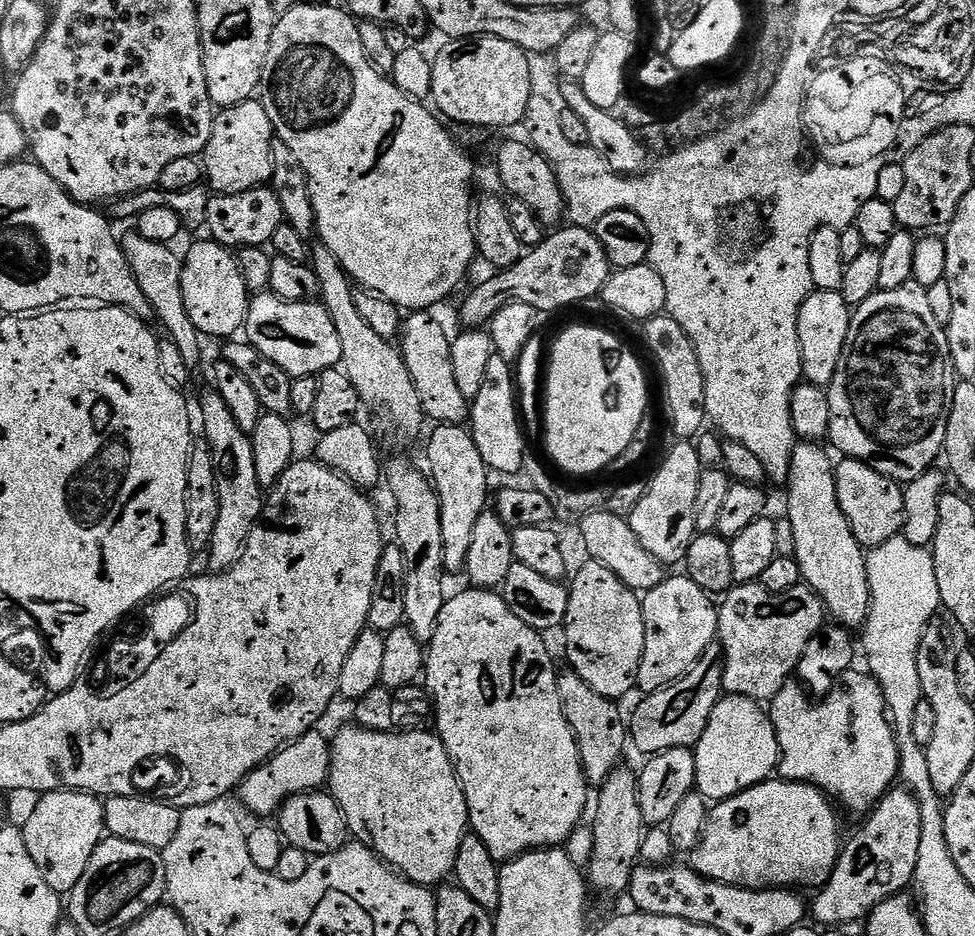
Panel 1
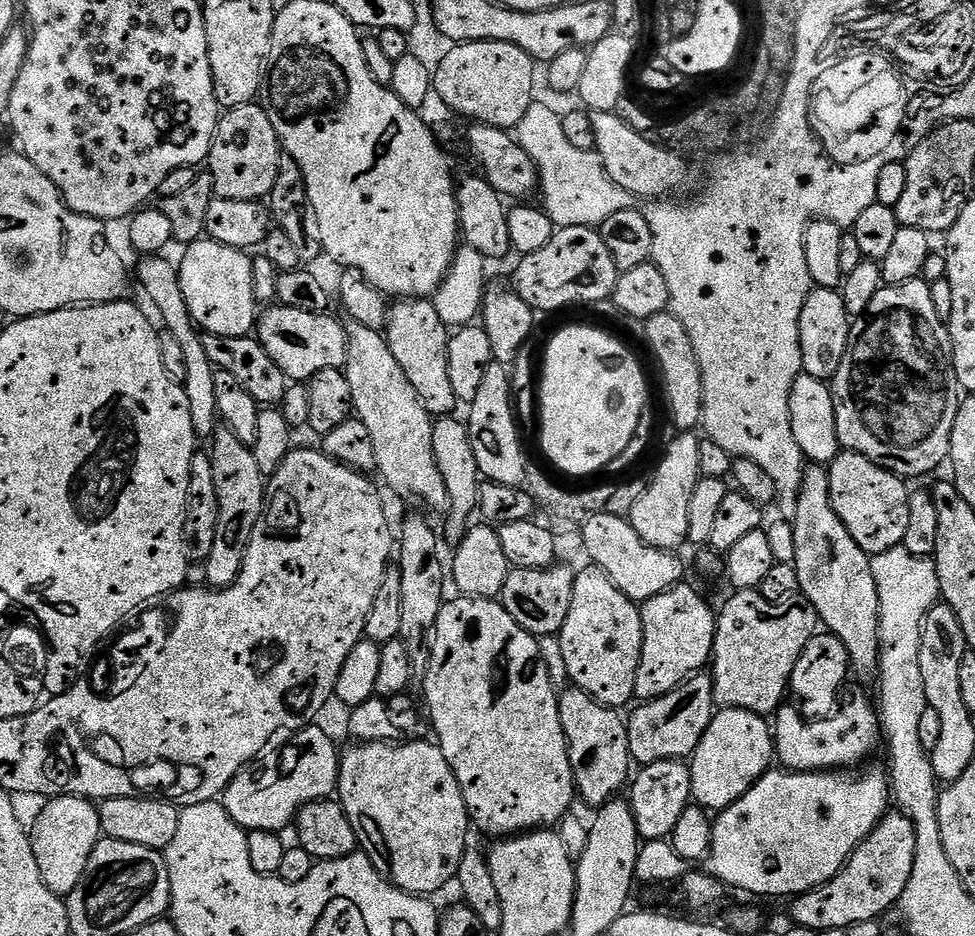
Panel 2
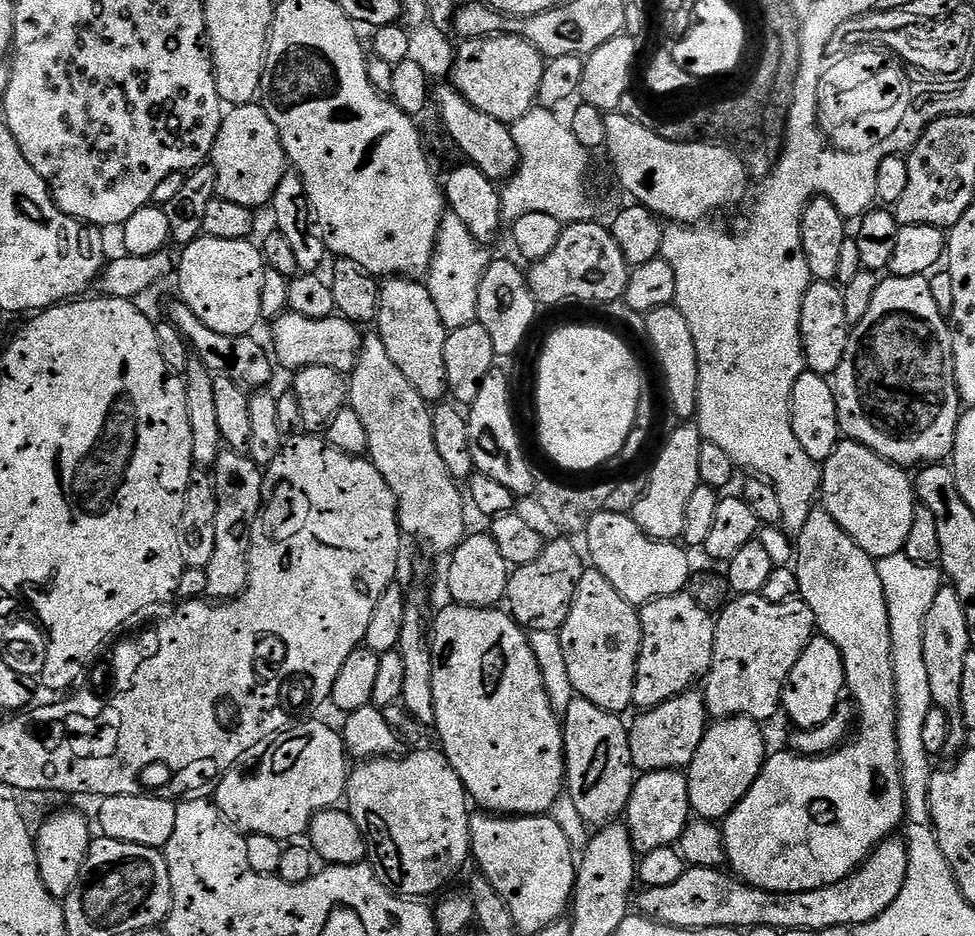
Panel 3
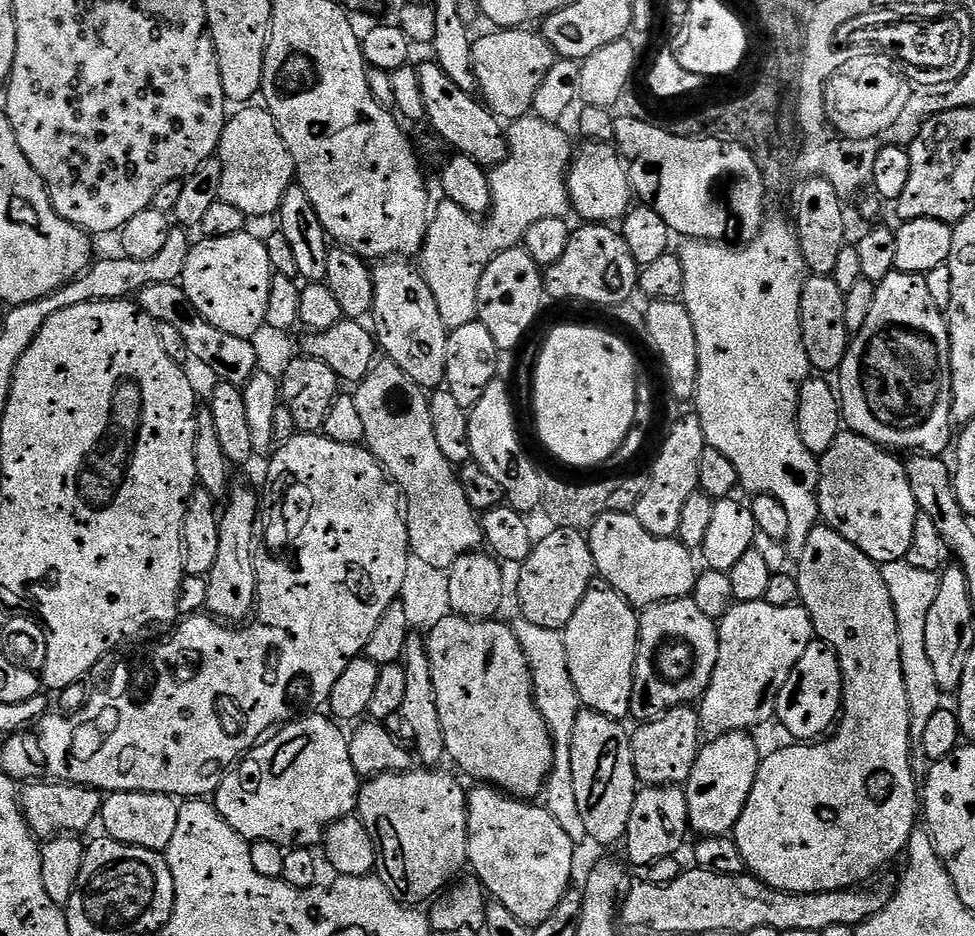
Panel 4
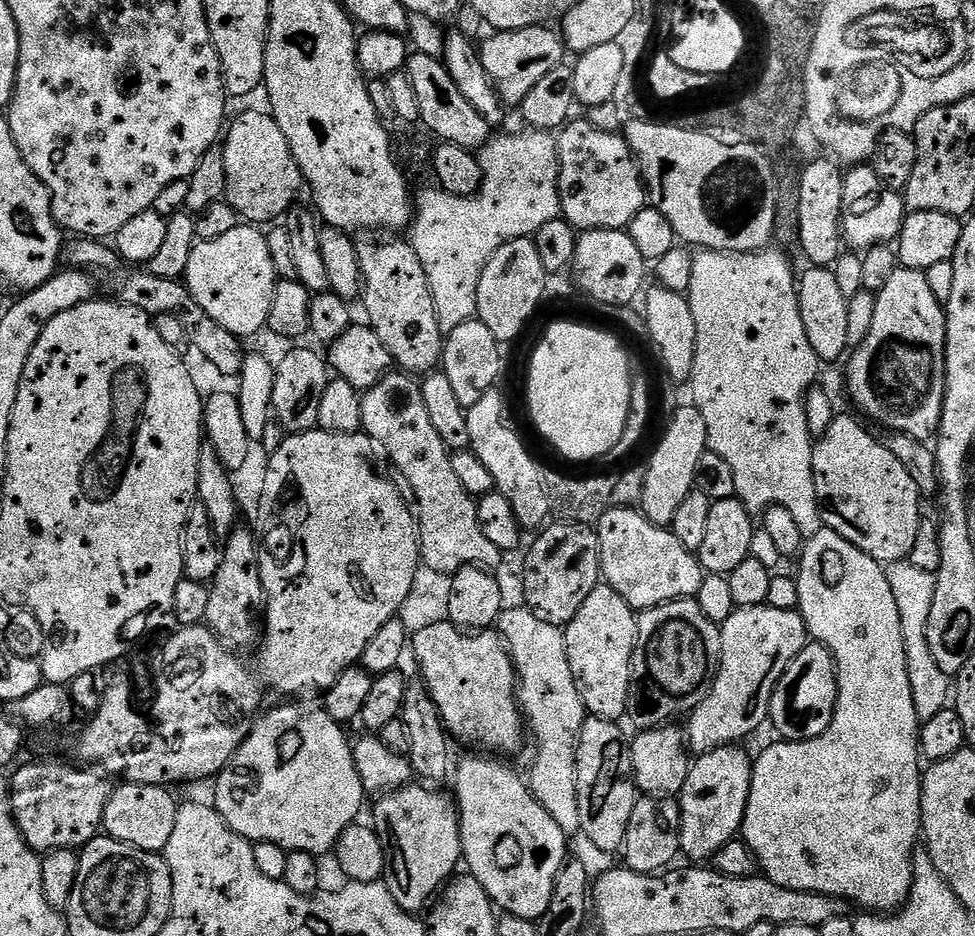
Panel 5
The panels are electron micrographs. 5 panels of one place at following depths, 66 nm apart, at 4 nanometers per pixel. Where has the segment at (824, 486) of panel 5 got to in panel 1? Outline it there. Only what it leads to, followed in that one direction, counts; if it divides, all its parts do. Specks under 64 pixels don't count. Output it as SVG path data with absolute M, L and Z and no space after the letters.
M841 459L836 464L836 493L838 506L850 522L854 538L865 549L877 548L882 542L901 535L904 527L904 488L886 474L878 474L870 466L857 460Z

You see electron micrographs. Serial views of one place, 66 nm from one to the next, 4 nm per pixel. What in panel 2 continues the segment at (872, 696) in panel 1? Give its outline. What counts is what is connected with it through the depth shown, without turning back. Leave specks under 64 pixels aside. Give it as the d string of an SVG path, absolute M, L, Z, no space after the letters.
M856 696L853 700L845 699L832 715L823 720L811 722L804 719L799 707L781 706L774 713L774 752L785 769L793 772L826 772L829 770L852 770L855 764L863 765L868 755L876 748L876 743L881 743L882 729L880 727L880 714L875 703L872 704L864 696Z

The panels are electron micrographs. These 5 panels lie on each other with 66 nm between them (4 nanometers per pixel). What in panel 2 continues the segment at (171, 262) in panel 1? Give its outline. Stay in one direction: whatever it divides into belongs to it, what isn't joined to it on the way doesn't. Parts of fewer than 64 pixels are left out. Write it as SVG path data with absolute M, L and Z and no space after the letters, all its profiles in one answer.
M148 254L144 260L134 268L134 276L140 279L140 288L144 291L144 296L156 307L156 312L160 315L159 323L182 346L184 357L186 358L186 378L182 381L182 387L186 398L190 402L190 422L194 422L194 430L201 441L211 441L216 435L218 427L218 397L214 395L214 378L217 369L213 368L210 362L210 354L206 354L204 336L198 331L196 324L192 320L190 310L186 306L186 298L182 298L182 286L180 285L180 270L175 263L167 260L164 254Z

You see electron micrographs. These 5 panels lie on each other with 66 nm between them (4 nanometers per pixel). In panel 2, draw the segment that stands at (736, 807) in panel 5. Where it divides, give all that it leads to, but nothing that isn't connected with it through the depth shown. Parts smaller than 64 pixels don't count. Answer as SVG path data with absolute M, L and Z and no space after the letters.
M720 708L690 757L692 798L709 810L729 808L774 764L774 732L763 716L741 708Z

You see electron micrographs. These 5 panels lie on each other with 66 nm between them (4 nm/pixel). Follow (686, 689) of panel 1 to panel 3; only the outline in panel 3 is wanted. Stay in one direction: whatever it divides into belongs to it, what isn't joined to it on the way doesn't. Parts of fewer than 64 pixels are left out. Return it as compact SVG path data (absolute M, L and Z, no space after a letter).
M689 690L662 702L657 708L649 708L639 713L633 724L628 728L628 741L630 742L630 754L632 755L632 764L637 773L643 774L653 772L654 770L677 770L687 769L692 763L694 754L702 742L704 733L710 727L710 717L707 708L704 706L704 693L700 690Z

